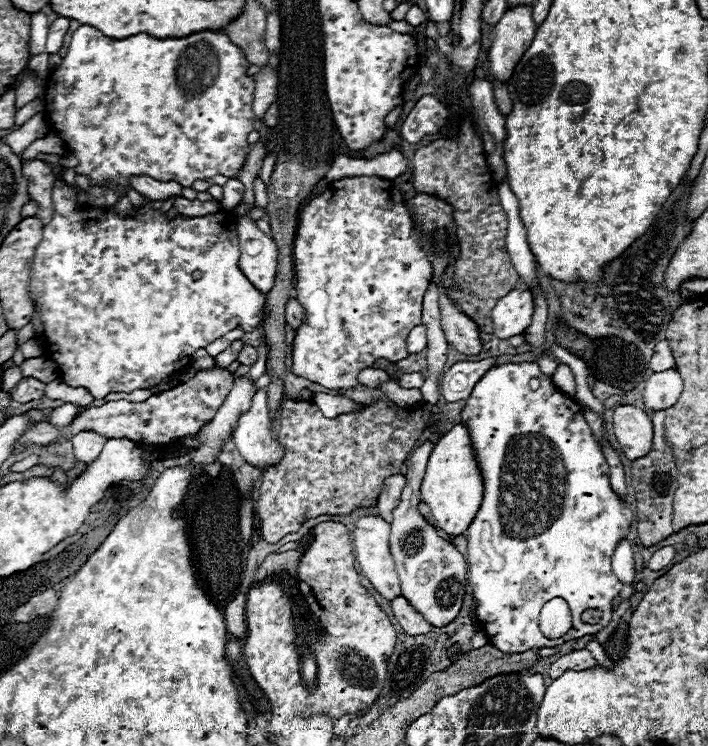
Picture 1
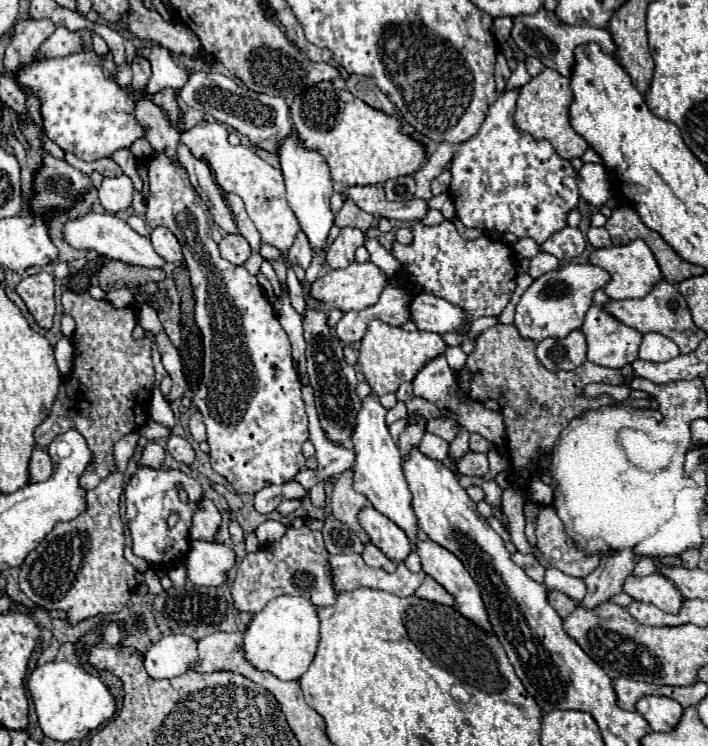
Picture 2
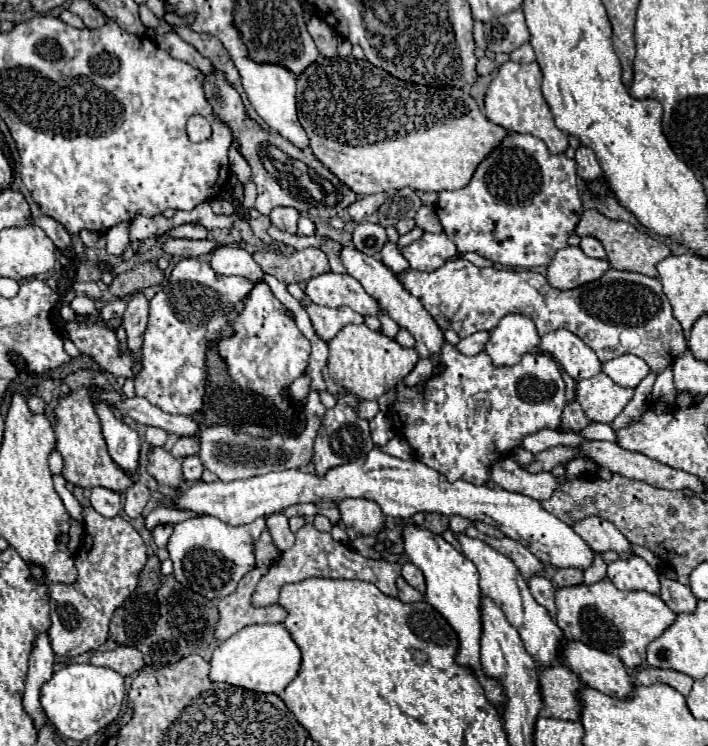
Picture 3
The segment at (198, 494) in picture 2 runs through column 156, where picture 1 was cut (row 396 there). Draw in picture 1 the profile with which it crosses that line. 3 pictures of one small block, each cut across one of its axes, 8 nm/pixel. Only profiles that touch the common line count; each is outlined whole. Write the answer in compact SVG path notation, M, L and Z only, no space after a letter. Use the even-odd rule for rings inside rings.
M512 362L494 366L484 374L476 384L476 392L468 396L460 418L470 432L474 458L484 484L482 504L466 530L466 540L468 580L476 602L476 616L482 622L490 644L504 654L518 654L532 648L552 648L600 632L608 626L612 600L622 590L622 584L612 572L612 554L618 542L628 538L634 514L612 490L610 468L582 416L582 408L574 398L568 398L552 384L552 380L540 372L536 362ZM530 378L540 378L538 390L530 390ZM552 598L566 600L572 612L572 628L556 640L546 638L538 628L540 610ZM588 608L602 612L598 624L584 624L580 620L582 612Z

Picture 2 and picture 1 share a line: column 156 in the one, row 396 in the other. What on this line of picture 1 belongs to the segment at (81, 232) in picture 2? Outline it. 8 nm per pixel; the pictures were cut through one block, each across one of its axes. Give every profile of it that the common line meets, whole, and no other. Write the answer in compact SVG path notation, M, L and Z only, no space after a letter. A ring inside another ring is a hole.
M264 390L254 394L252 408L238 418L234 442L240 456L254 468L266 470L282 460L284 448L276 438Z

